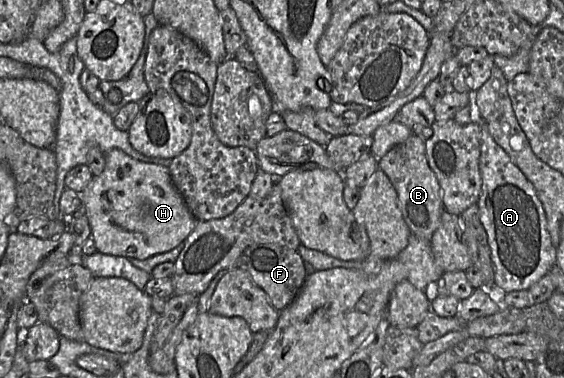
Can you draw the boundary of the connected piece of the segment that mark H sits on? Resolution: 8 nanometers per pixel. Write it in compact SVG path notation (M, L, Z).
M121 149L106 153L106 166L101 174L93 176L81 194L91 228L91 236L97 251L126 258L147 259L168 252L180 244L195 228L197 219L175 187L169 167L147 163L132 158Z

